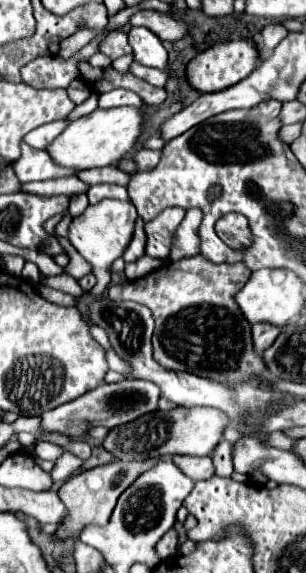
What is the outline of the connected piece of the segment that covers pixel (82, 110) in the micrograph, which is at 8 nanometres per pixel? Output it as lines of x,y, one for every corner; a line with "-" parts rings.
93,91
93,93
89,95
89,99
85,99
81,105
77,105
77,107
75,107
77,111
73,111
73,113
71,113
67,119
71,119
71,121
73,121
73,119
79,119
79,117
83,117
83,115
93,113
93,111
99,107
99,103
97,103
99,95
101,95
99,91

